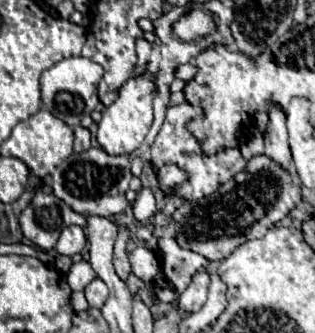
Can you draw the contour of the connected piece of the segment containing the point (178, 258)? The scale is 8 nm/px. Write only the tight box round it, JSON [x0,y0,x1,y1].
[156,239,210,293]

